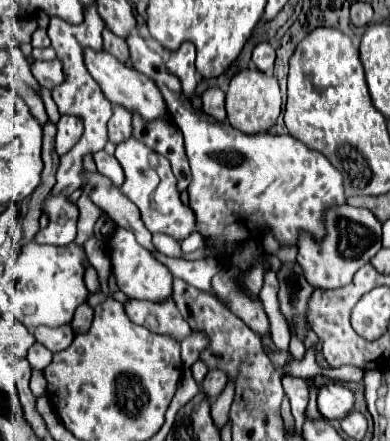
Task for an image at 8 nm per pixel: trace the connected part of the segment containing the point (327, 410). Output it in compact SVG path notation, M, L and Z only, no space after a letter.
M329 382L319 388L317 406L327 420L345 418L353 410L353 404L355 404L355 394L339 382Z

